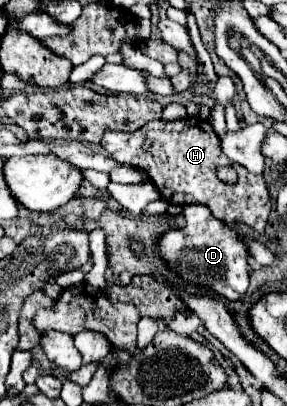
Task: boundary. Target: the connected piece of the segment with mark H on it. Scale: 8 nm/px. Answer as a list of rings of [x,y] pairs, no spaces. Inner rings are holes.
[[[187,117],[181,121],[149,121],[141,131],[135,133],[121,133],[121,131],[109,131],[101,147],[109,157],[113,157],[119,163],[133,163],[135,157],[139,157],[139,165],[157,185],[161,197],[169,203],[189,205],[189,203],[201,203],[211,209],[213,217],[225,221],[225,223],[237,223],[243,221],[251,225],[255,231],[263,233],[267,225],[267,217],[271,211],[269,191],[263,175],[249,173],[243,165],[233,163],[221,149],[221,141],[215,135],[209,121],[201,117]],[[151,141],[151,147],[145,151],[143,143]],[[217,167],[233,167],[237,171],[237,183],[223,183],[215,169]]]

